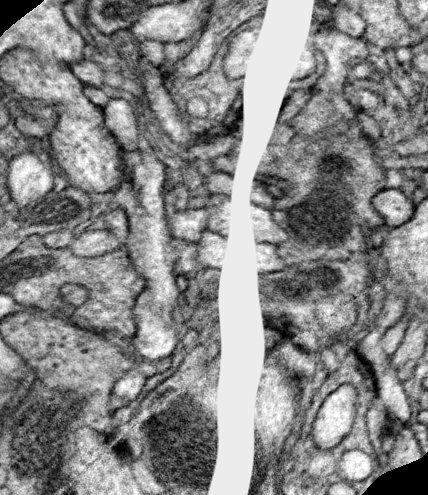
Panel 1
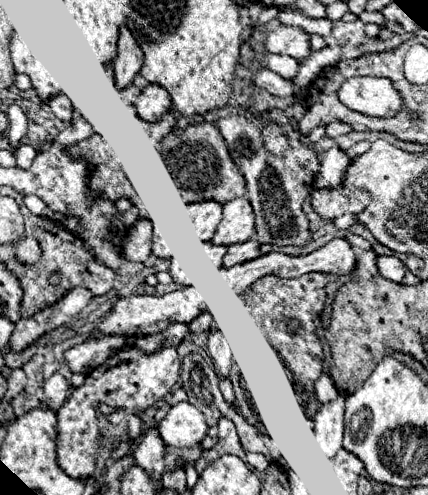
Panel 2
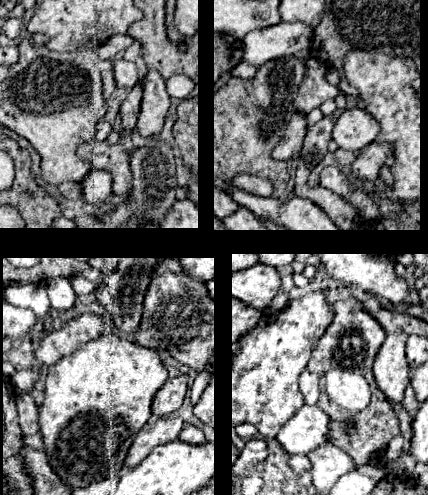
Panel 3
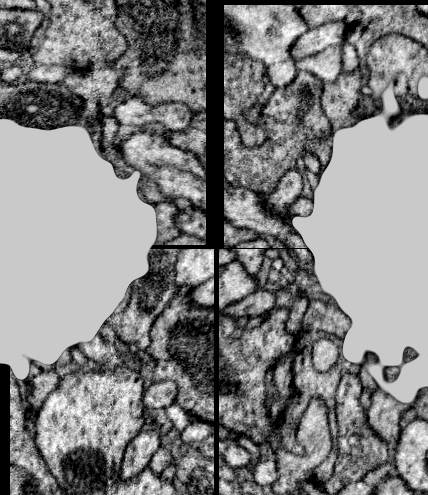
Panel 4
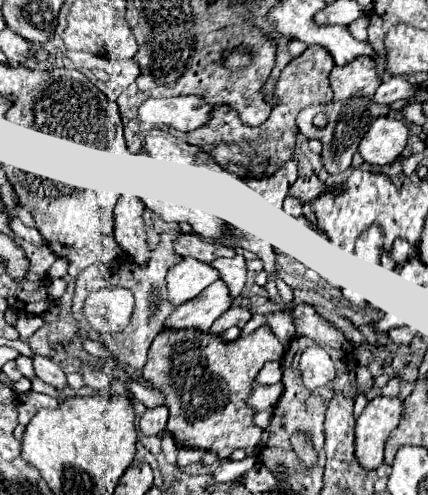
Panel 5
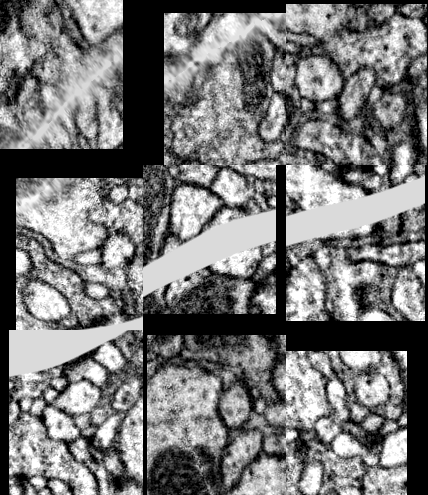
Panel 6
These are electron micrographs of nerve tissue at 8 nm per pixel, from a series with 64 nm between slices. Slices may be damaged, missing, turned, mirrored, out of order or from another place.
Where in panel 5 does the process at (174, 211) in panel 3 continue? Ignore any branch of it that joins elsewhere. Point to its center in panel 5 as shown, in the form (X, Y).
(192, 276)

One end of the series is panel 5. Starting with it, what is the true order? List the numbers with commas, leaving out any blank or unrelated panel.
5, 4, 1, 2, 6, 3

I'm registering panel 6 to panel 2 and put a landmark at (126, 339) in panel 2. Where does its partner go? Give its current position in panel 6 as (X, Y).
(329, 177)

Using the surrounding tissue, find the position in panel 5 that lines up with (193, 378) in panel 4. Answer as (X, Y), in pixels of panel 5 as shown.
(183, 399)

